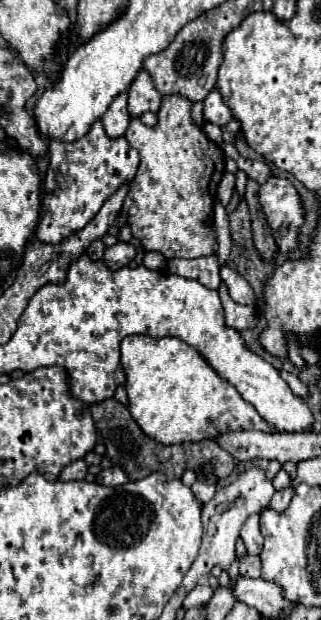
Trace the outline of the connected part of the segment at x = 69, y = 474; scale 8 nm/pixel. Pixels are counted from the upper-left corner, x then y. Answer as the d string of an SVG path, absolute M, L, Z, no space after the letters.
M76 460L76 462L68 464L68 466L58 474L58 478L64 480L64 482L70 482L70 480L82 480L82 478L86 476L86 472L88 472L88 464L86 464L84 460Z

